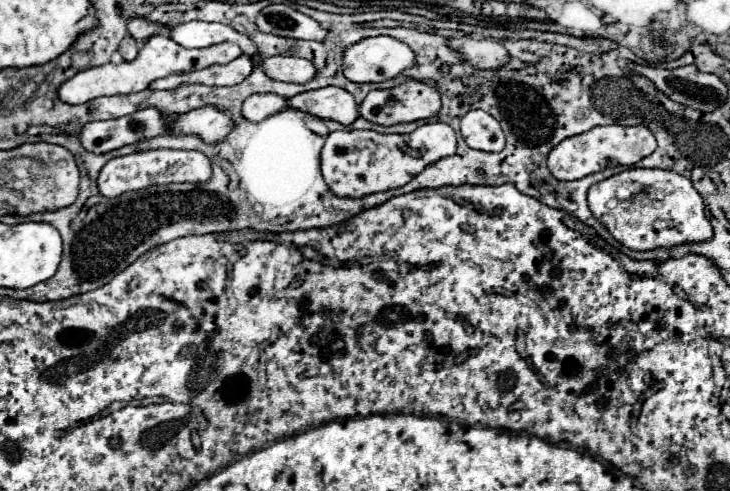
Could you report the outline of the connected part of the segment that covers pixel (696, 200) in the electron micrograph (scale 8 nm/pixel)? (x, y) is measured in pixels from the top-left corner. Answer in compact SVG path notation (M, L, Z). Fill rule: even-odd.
M629 168L589 190L589 210L611 232L611 236L629 250L675 248L687 242L713 240L713 226L705 216L703 198L691 180L669 170Z

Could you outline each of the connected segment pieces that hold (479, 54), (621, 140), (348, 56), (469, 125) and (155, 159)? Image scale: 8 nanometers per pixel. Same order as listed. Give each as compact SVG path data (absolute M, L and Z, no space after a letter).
M461 36L447 38L447 46L457 54L461 54L461 58L477 70L499 70L509 62L509 52L499 40L491 38L475 40L469 36Z
M597 126L581 136L571 136L549 152L549 170L557 180L579 180L613 166L635 166L657 148L653 134L645 126Z
M365 38L345 48L343 72L351 82L385 82L415 66L413 50L391 38Z
M471 110L461 118L461 134L475 150L501 152L505 148L505 134L501 124L483 110Z
M147 150L147 152L133 152L132 154L119 156L109 160L101 174L99 174L99 190L107 198L117 198L129 190L141 190L155 185L167 185L171 183L195 183L199 184L209 180L211 176L211 162L205 154L197 150Z

